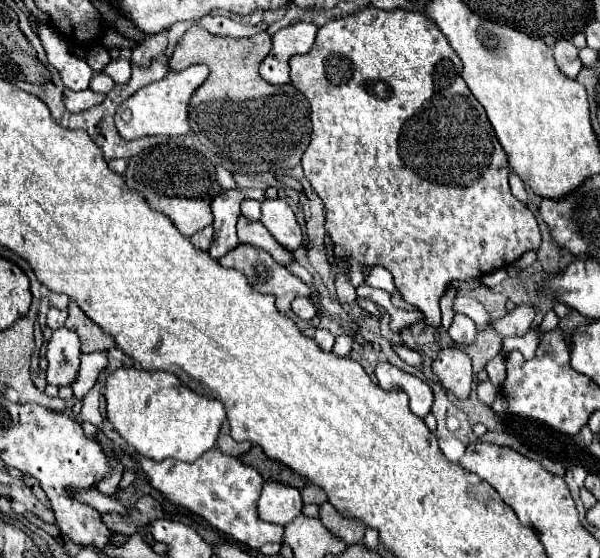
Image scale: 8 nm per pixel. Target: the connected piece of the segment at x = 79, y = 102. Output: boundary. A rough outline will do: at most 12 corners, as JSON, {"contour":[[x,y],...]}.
{"contour":[[92,89],[64,91],[70,113],[80,113],[100,105],[106,95]]}

